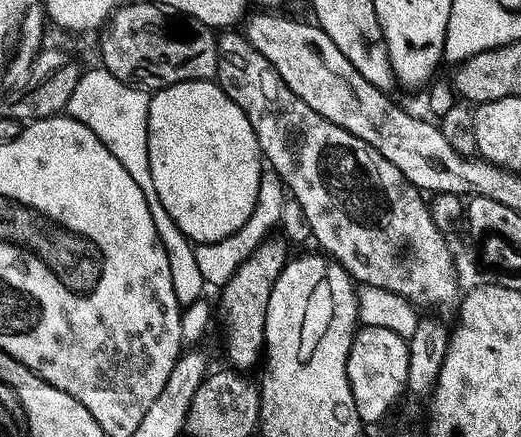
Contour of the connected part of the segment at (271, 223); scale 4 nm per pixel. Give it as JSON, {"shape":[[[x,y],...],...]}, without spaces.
{"shape":[[[271,169],[265,170],[262,185],[259,187],[258,205],[255,206],[250,221],[233,237],[228,237],[222,242],[199,244],[195,248],[196,262],[207,286],[222,289],[233,279],[237,269],[245,264],[249,257],[275,232],[274,229],[277,230],[281,226],[283,209],[287,200],[288,190],[280,175]]]}

